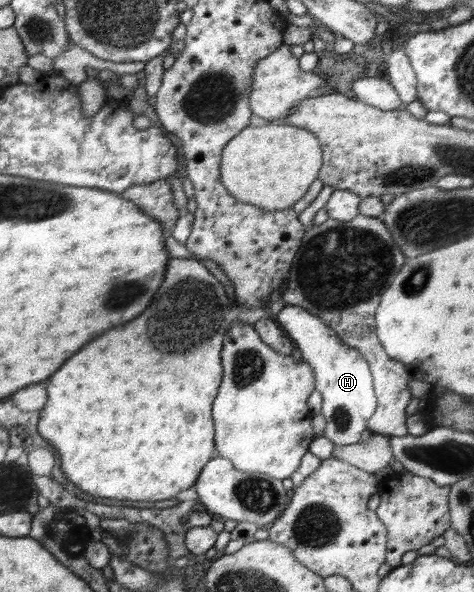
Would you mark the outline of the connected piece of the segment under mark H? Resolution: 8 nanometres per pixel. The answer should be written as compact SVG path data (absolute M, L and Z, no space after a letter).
M285 306L276 316L276 321L300 350L304 362L313 369L315 389L322 395L320 413L326 419L322 441L332 445L352 445L361 441L363 431L367 430L369 417L377 406L372 372L366 359L350 346L343 344L334 329L326 327L324 321L310 315L302 307Z

